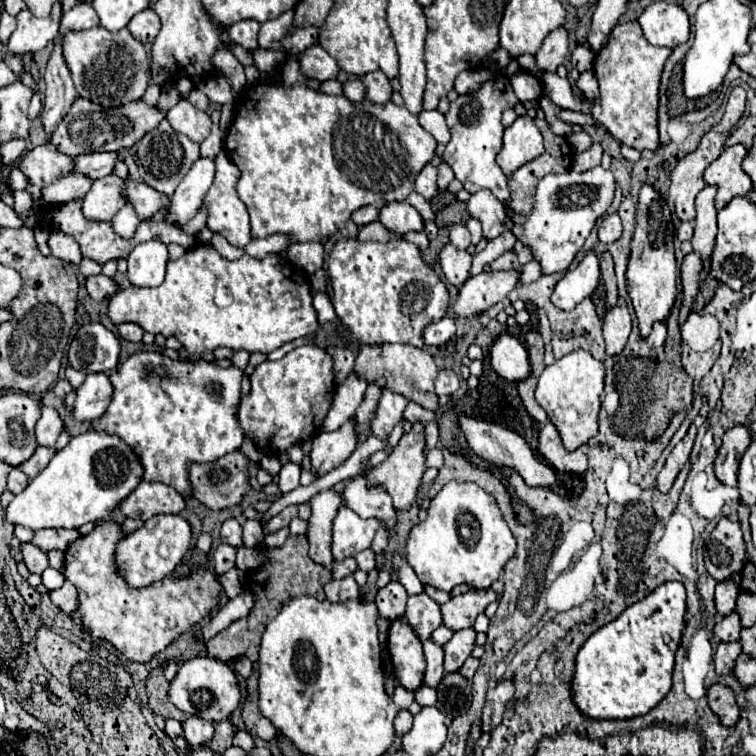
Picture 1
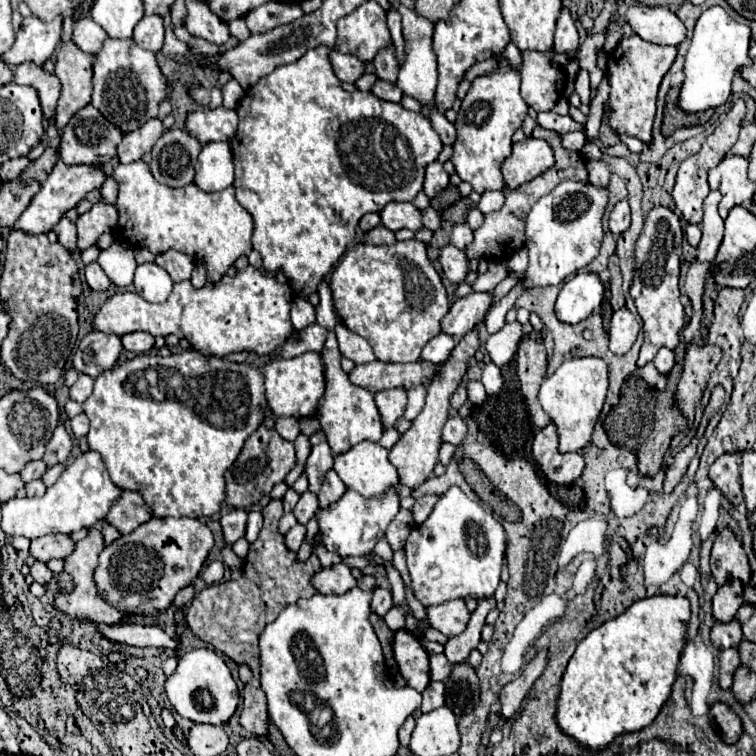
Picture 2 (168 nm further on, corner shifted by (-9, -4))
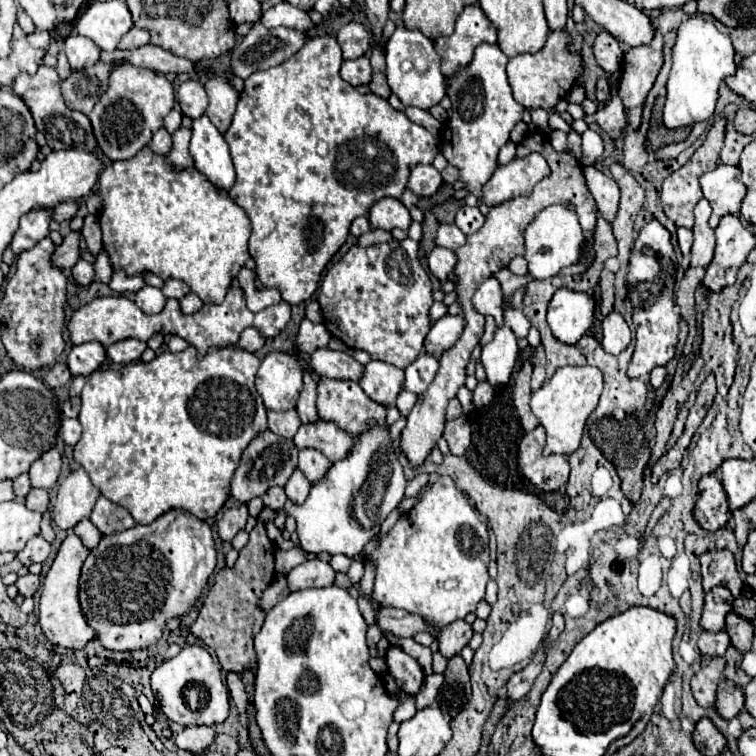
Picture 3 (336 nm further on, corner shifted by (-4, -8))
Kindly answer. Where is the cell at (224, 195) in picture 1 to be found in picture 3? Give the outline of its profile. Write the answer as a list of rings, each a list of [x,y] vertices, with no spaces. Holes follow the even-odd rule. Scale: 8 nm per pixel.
[[[145,146],[143,150],[137,152],[137,156],[133,156],[131,160],[123,160],[123,162],[111,162],[111,164],[105,166],[99,176],[98,190],[103,198],[103,210],[99,214],[99,224],[101,224],[101,230],[103,230],[103,248],[109,256],[109,262],[111,262],[111,268],[113,270],[125,270],[127,276],[141,276],[143,272],[153,272],[157,274],[159,278],[167,280],[167,278],[177,278],[177,280],[183,280],[193,294],[197,294],[201,298],[201,302],[205,304],[221,304],[233,278],[237,276],[237,272],[241,270],[241,266],[249,260],[249,250],[247,250],[247,240],[249,240],[249,234],[251,234],[251,222],[247,218],[247,214],[243,212],[243,208],[239,208],[231,196],[227,194],[227,190],[223,188],[215,188],[215,184],[211,184],[201,172],[195,172],[195,168],[185,168],[185,170],[177,170],[171,162],[167,162],[165,156],[159,156],[159,154],[153,154],[149,146]]]

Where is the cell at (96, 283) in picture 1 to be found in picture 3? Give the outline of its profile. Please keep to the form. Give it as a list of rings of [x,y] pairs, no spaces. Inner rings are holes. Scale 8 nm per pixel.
[[[79,258],[79,260],[77,260],[77,264],[73,266],[71,274],[73,274],[73,278],[75,278],[79,284],[83,284],[83,286],[89,286],[89,284],[95,280],[93,264],[91,264],[91,262],[87,262],[87,260],[83,260],[83,258]]]

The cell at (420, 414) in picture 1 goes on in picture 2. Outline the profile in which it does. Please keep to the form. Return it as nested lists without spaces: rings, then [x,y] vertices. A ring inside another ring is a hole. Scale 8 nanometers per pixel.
[[[426,386],[412,388],[412,390],[408,392],[408,404],[406,404],[404,418],[406,418],[406,420],[414,420],[414,418],[422,412],[424,402],[426,402]]]

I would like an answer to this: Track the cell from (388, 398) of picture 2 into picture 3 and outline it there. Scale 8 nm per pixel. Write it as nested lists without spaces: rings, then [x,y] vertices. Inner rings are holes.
[[[371,360],[365,366],[359,386],[369,398],[389,408],[395,404],[397,394],[403,390],[403,382],[405,382],[405,376],[401,368],[395,368],[393,364],[387,364],[381,360]]]

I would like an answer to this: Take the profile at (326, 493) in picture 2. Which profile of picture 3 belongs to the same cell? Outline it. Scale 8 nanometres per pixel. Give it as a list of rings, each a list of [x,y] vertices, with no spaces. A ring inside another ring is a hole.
[[[303,448],[299,450],[299,470],[307,476],[309,482],[317,482],[319,478],[325,476],[325,472],[329,470],[331,462],[327,460],[327,456],[315,448]]]

